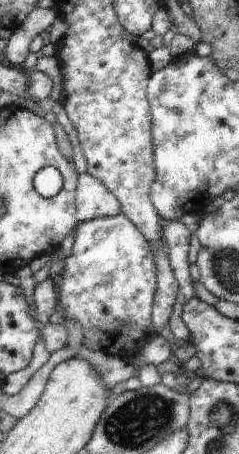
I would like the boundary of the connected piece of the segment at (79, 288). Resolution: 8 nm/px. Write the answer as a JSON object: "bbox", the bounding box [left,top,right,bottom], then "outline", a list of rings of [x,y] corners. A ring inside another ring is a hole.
{"bbox":[53,212,156,358],"outline":[[[121,212],[112,217],[99,217],[91,219],[90,221],[85,221],[82,223],[77,223],[73,230],[73,245],[71,246],[71,255],[64,260],[63,271],[61,274],[53,279],[53,284],[56,288],[56,293],[58,296],[58,312],[63,318],[66,316],[69,318],[74,318],[79,322],[82,330],[82,341],[87,345],[86,348],[91,350],[100,350],[106,355],[118,355],[123,358],[125,356],[128,358],[137,354],[137,351],[141,350],[144,340],[146,337],[145,328],[150,323],[150,312],[152,309],[154,292],[156,289],[156,274],[155,267],[152,259],[152,252],[150,251],[150,246],[145,240],[145,237],[137,230],[134,224],[129,222],[129,219]]]}

